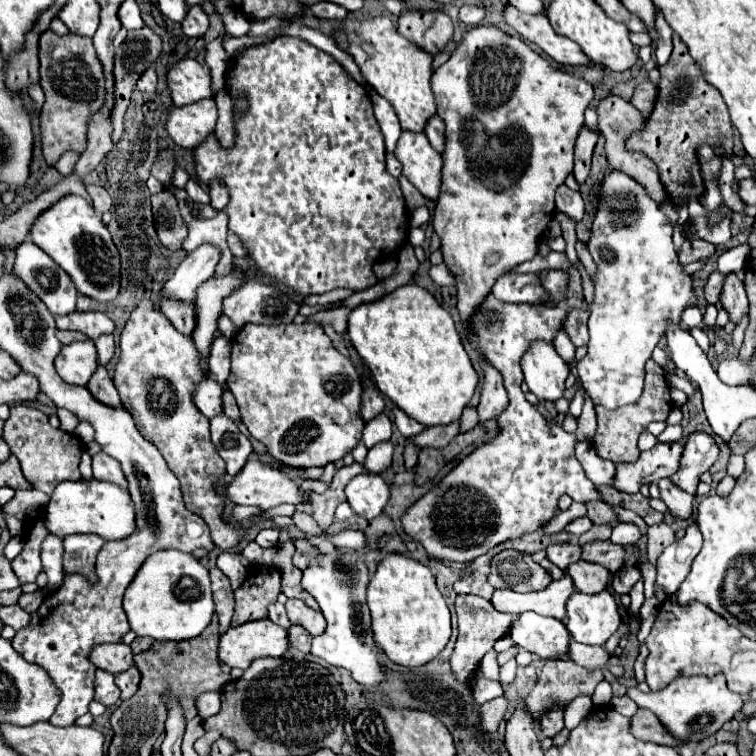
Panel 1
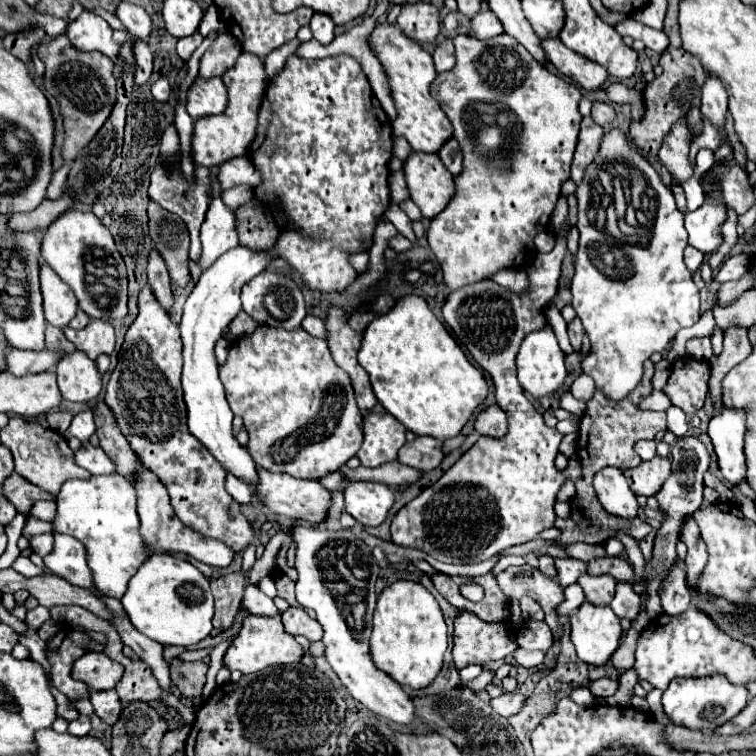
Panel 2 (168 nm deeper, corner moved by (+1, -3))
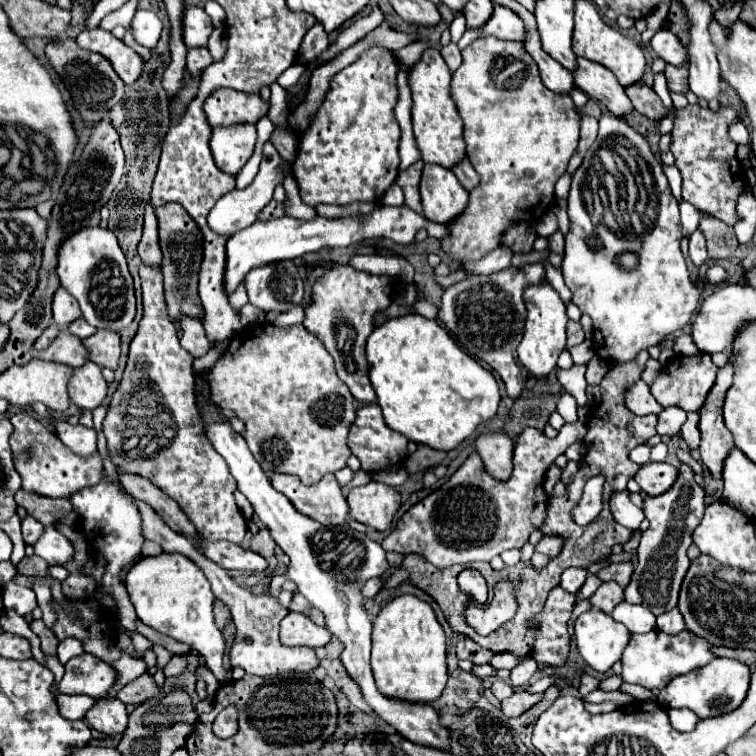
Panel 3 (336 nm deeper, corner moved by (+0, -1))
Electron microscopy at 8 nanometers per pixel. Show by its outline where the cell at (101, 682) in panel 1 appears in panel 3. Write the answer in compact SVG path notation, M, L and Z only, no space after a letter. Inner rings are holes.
M101 697L87 711L85 719L89 727L105 735L117 735L123 733L127 727L127 709L123 703L117 701L117 697Z

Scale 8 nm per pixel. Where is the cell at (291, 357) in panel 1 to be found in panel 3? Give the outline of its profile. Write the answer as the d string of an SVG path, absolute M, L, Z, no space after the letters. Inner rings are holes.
M261 323L235 333L227 351L211 369L211 395L217 405L223 409L233 409L237 417L243 419L243 439L247 441L257 463L267 473L289 473L299 477L303 485L315 485L323 479L323 475L343 469L351 457L347 437L355 421L357 401L351 397L347 385L339 381L333 357L327 353L325 345L301 323L291 327Z

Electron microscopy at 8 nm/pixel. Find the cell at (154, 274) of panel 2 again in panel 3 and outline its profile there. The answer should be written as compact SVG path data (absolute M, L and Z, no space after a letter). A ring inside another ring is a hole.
M147 205L145 209L145 227L139 243L139 257L143 259L145 265L155 265L155 267L161 267L161 261L163 261L161 249L159 249L159 237L157 237L157 217L151 205Z

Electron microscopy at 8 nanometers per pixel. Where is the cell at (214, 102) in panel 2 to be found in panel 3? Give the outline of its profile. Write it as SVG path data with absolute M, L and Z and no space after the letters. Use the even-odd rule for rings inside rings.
M217 89L203 103L203 111L215 125L233 125L233 123L257 123L259 117L267 113L269 105L261 101L259 93L239 93L233 89Z

